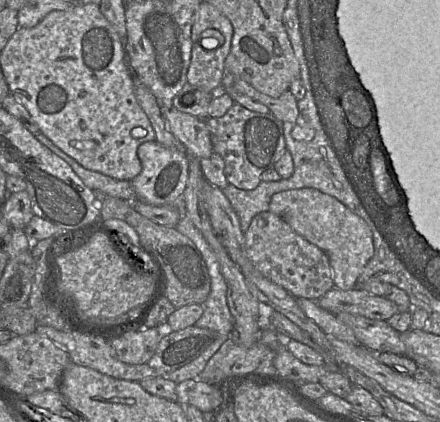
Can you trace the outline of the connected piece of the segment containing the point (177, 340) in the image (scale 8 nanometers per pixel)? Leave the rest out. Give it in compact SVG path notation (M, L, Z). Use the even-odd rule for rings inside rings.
M189 326L162 337L148 365L171 373L202 355L216 340L218 334L205 328Z

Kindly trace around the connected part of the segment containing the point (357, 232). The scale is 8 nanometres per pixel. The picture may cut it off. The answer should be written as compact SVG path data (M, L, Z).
M313 188L273 194L268 211L279 216L294 232L327 254L334 287L340 290L355 288L359 274L373 255L371 231L360 217L336 198Z

